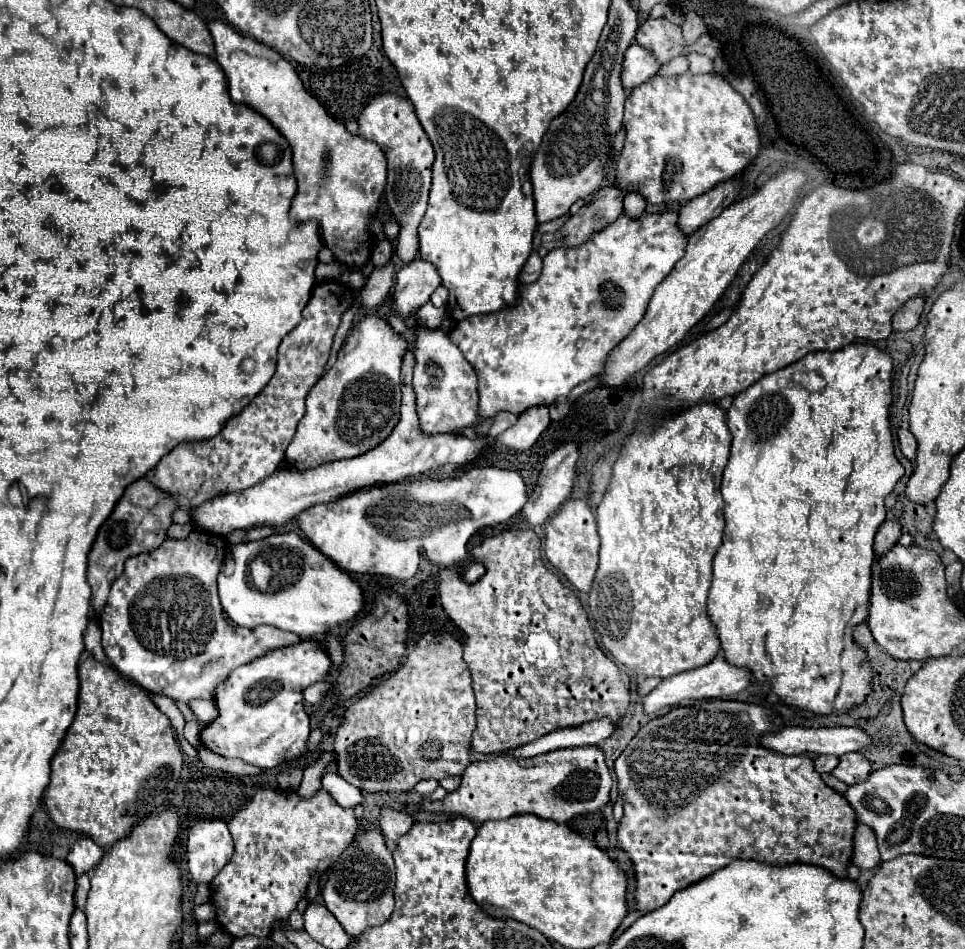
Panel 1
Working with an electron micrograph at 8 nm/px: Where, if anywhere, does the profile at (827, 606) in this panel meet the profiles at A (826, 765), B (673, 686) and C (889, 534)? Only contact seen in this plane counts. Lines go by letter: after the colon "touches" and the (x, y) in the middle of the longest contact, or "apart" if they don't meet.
A: apart
B: touches (737, 667)
C: touches (873, 538)

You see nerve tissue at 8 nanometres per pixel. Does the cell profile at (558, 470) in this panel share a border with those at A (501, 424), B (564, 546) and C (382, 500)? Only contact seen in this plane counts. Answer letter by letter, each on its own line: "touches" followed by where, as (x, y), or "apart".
A: apart
B: touches (554, 512)
C: touches (525, 503)

